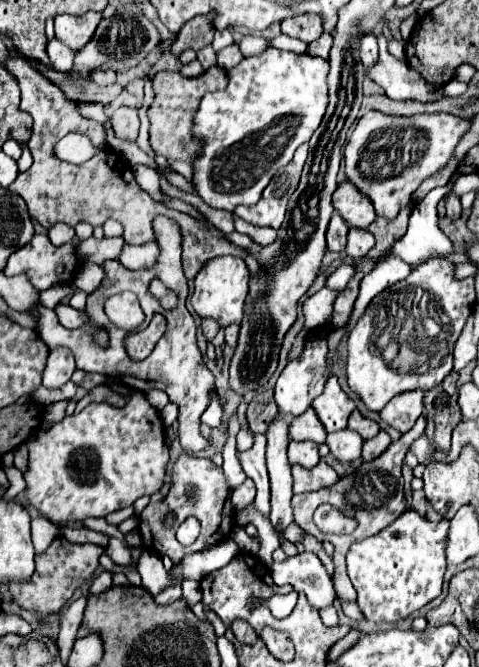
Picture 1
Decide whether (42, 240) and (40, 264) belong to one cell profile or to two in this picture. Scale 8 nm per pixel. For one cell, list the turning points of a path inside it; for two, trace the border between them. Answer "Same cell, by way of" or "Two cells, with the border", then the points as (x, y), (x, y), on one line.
Same cell, by way of (44, 252)

